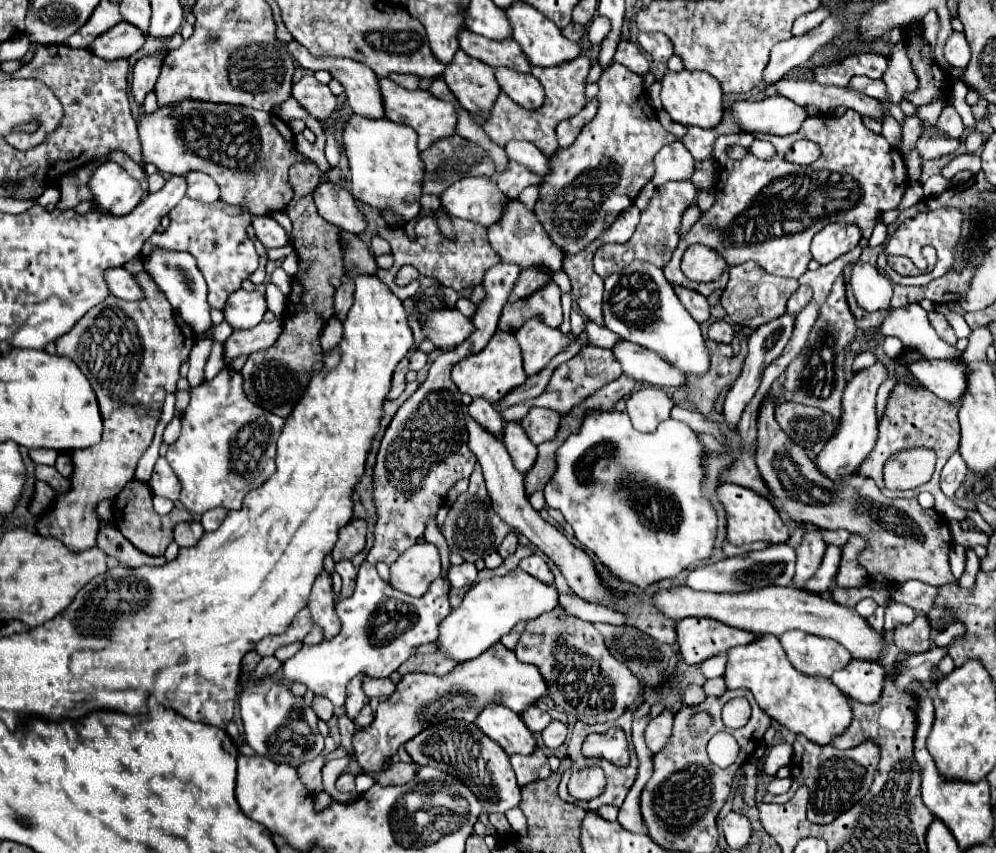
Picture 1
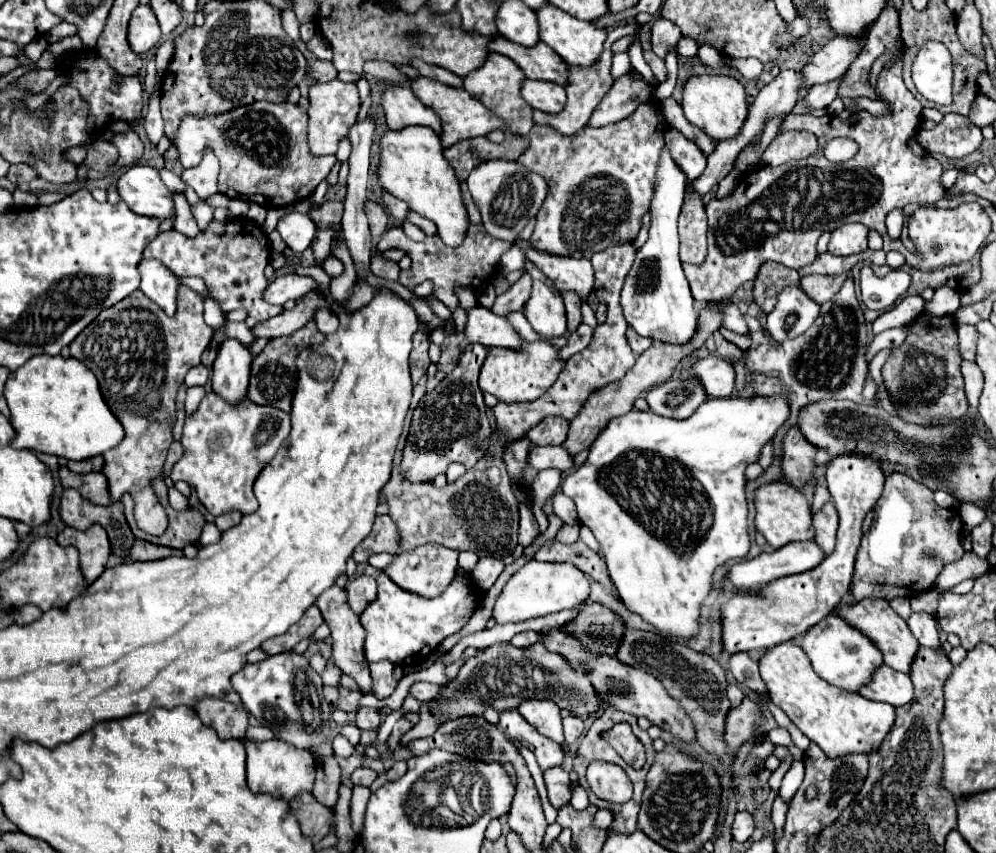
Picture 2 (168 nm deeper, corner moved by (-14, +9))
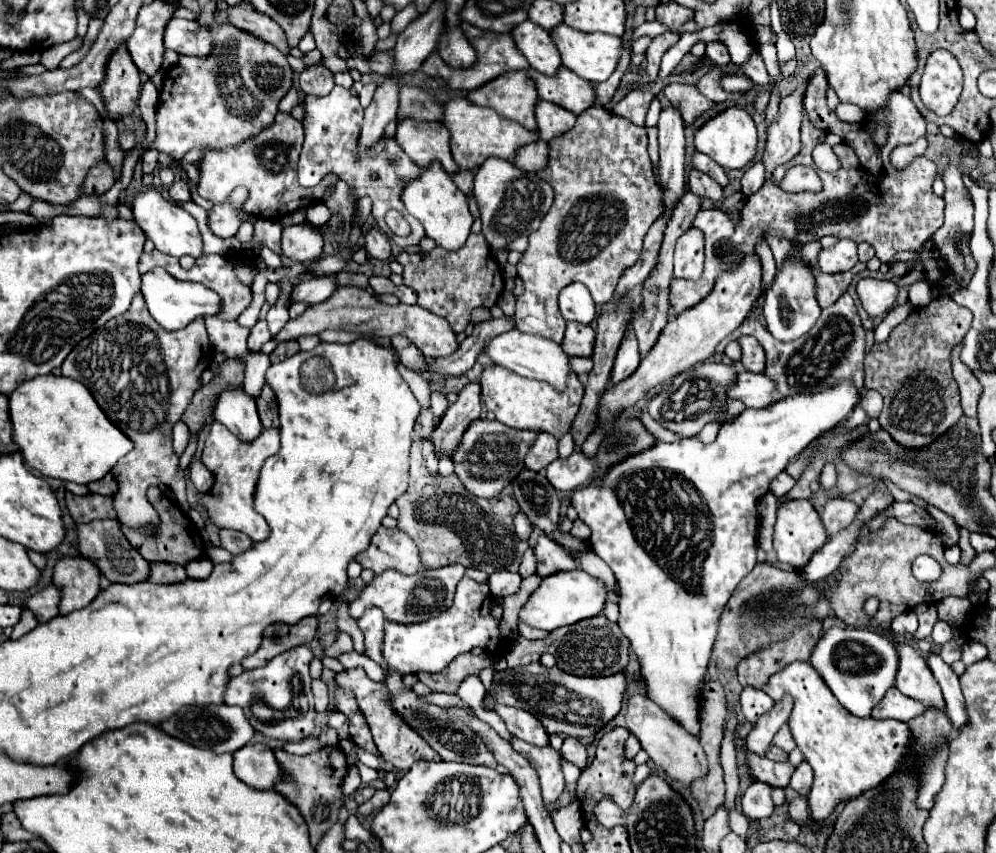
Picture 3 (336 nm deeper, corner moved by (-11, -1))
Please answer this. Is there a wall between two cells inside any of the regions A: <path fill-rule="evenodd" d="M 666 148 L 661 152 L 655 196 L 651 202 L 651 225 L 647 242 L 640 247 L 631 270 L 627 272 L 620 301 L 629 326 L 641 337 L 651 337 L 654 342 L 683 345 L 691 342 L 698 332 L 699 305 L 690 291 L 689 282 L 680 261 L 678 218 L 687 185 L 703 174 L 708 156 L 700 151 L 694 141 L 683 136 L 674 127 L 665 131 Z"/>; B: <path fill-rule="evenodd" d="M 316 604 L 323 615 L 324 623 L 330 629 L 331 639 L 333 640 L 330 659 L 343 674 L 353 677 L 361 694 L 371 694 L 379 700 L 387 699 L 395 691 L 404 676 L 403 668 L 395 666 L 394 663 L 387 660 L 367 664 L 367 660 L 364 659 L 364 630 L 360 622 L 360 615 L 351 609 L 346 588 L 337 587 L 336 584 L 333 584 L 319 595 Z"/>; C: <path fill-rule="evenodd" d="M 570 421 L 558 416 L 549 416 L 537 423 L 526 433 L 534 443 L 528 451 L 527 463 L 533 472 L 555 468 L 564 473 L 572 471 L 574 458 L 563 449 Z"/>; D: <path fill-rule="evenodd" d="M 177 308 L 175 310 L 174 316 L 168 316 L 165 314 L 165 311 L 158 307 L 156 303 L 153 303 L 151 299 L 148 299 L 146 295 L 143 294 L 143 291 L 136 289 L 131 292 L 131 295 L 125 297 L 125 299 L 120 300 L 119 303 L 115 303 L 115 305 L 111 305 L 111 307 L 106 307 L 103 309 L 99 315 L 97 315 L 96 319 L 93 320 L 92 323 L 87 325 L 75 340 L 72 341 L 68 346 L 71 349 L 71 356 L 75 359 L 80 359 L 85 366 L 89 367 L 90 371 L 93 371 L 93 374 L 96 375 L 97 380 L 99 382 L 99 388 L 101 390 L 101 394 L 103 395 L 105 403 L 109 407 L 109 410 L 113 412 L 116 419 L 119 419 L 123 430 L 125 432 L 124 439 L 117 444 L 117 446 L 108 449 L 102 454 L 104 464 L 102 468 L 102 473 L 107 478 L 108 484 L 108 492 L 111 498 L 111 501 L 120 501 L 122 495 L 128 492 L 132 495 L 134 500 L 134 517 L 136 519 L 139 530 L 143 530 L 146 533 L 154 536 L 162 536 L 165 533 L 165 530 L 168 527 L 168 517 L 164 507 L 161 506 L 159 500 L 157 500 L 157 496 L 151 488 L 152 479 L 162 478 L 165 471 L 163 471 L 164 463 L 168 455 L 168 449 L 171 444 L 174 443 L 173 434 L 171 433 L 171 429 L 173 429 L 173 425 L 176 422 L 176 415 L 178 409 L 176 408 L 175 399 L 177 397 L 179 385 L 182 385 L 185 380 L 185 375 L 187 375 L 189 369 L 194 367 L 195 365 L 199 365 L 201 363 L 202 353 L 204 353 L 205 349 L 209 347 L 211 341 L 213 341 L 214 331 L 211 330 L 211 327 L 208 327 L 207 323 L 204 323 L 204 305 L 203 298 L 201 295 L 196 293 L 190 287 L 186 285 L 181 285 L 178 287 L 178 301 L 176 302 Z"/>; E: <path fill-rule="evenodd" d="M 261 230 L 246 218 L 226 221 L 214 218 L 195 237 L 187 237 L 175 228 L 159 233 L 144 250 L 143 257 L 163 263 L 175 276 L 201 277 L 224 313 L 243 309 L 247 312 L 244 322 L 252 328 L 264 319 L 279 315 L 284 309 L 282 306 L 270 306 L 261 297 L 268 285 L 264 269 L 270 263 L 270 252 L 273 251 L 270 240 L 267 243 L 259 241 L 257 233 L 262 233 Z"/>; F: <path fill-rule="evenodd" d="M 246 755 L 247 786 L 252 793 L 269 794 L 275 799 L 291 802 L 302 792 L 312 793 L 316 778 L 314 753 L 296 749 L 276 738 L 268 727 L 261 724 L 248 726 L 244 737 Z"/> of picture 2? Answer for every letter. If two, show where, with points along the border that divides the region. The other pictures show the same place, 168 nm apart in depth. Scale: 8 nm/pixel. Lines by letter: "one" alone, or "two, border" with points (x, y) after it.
A: two, border (666, 147), (672, 161), (688, 183)
B: two, border (369, 664), (371, 679), (370, 693)
C: two, border (534, 444), (548, 444), (561, 446)
D: one
E: one
F: two, border (275, 738), (262, 741), (244, 740)

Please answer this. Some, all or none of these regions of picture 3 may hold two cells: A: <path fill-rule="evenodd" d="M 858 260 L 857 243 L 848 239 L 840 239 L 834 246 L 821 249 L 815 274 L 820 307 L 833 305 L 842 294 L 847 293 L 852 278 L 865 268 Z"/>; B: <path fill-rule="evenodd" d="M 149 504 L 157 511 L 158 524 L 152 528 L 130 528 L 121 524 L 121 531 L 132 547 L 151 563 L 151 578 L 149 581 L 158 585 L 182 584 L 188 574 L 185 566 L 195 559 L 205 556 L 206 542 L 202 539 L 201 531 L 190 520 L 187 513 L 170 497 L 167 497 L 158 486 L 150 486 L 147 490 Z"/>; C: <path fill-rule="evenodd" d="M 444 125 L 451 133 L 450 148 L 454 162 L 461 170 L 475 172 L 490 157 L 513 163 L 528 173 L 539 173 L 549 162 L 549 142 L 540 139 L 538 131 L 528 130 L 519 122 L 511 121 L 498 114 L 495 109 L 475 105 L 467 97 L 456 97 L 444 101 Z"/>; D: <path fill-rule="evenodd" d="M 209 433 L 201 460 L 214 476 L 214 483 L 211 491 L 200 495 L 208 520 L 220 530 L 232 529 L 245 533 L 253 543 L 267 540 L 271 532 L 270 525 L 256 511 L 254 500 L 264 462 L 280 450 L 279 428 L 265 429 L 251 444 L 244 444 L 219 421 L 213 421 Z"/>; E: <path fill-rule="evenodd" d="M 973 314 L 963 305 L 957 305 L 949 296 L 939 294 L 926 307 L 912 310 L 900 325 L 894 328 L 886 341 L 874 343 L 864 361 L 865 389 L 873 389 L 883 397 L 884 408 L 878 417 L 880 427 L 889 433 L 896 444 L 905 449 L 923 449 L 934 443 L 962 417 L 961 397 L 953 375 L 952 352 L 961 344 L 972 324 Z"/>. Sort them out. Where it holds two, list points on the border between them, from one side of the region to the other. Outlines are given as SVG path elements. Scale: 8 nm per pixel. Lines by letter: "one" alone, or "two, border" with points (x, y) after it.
A: two, border (859, 262), (848, 270), (841, 272), (829, 273), (818, 271)
B: two, border (151, 564), (176, 563), (184, 566)
C: two, border (539, 140), (521, 147), (516, 152), (513, 162)
D: one
E: one

